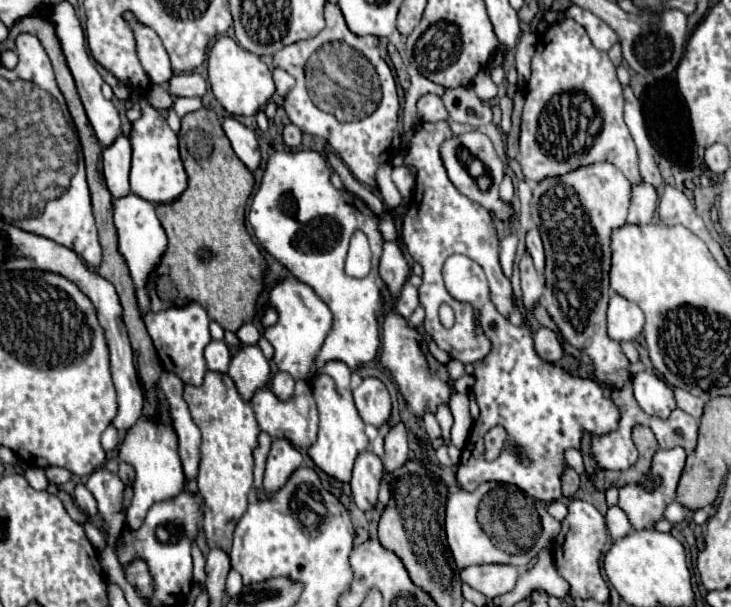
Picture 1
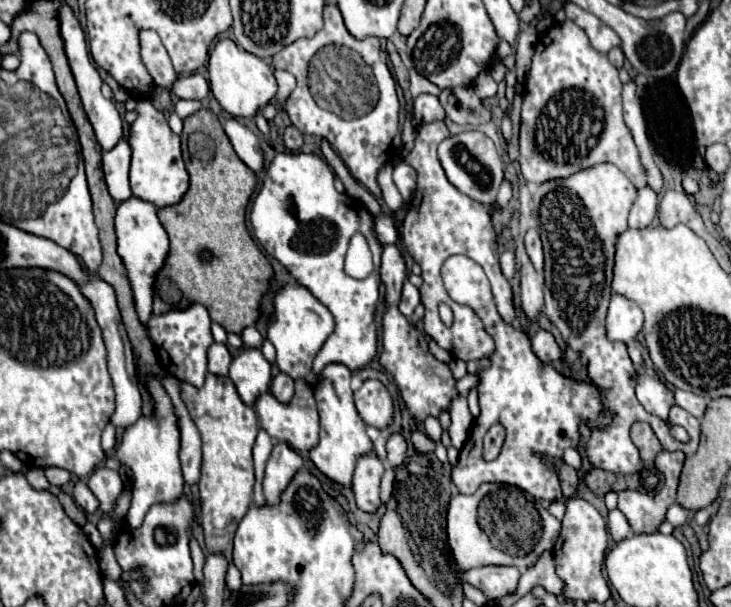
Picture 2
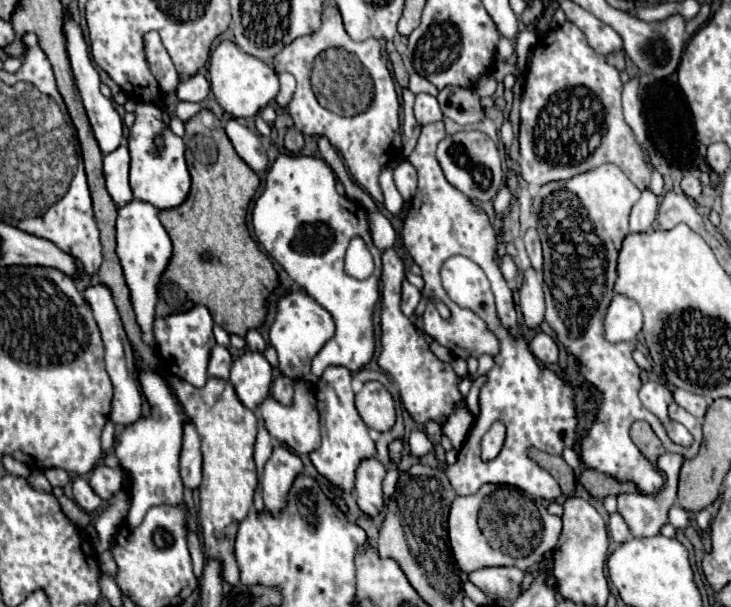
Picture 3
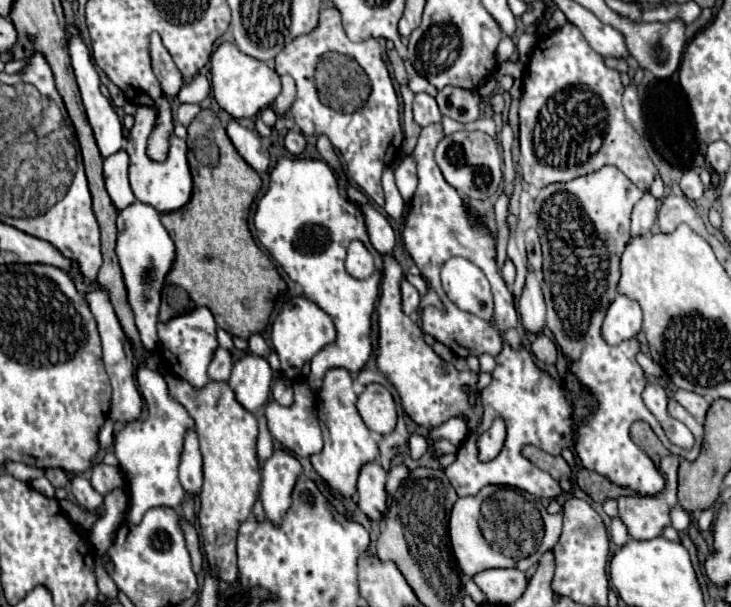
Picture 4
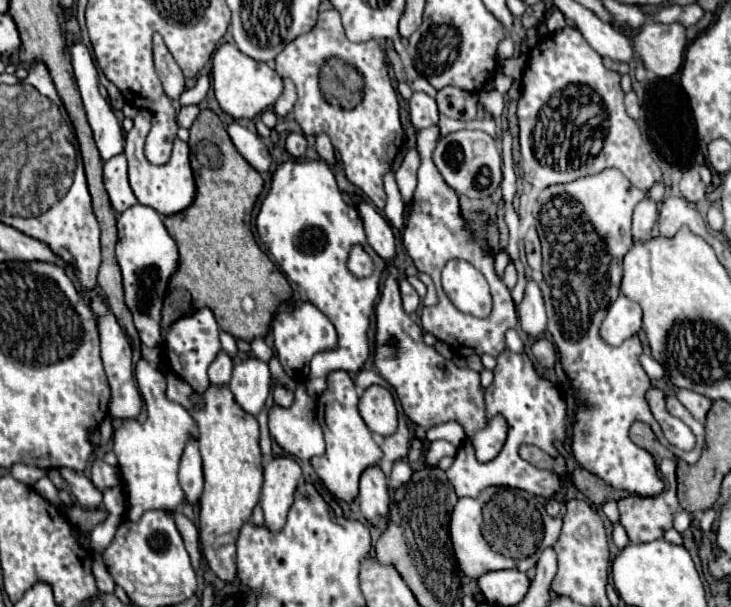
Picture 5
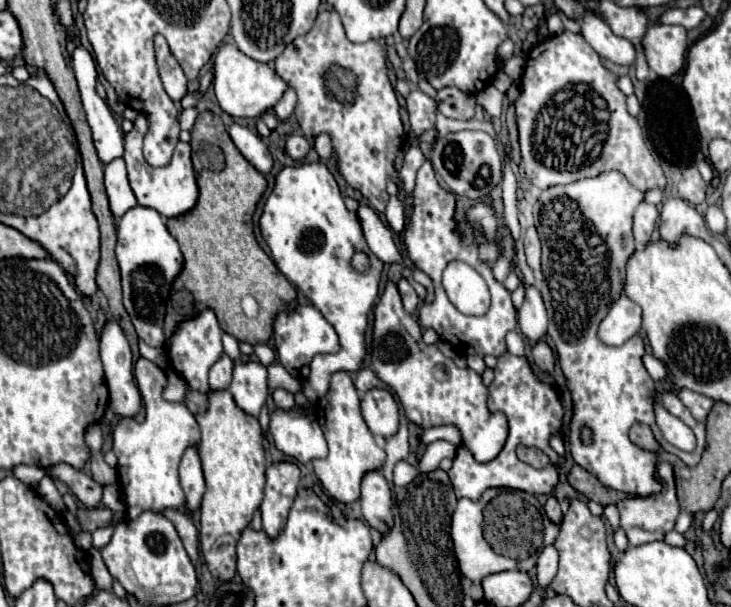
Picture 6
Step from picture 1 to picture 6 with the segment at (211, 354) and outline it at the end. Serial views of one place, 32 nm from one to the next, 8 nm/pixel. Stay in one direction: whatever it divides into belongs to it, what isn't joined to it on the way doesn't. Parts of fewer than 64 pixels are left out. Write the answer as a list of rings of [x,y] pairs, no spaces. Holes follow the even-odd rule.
[[[222,354],[220,360],[210,368],[210,388],[212,390],[222,390],[228,388],[232,380],[232,360]]]

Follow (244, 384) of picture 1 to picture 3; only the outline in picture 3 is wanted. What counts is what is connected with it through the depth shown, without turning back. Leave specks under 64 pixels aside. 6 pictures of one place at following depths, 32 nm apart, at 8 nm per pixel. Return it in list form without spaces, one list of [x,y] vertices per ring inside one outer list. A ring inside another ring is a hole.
[[[246,350],[238,360],[232,362],[230,382],[240,402],[246,408],[256,410],[256,404],[260,404],[260,400],[264,400],[264,396],[270,392],[272,366],[262,352]]]

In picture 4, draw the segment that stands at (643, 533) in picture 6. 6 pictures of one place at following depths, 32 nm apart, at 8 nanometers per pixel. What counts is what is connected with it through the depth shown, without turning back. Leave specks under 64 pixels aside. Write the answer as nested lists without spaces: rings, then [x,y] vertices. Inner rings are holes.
[[[664,456],[660,460],[660,472],[664,476],[664,490],[658,492],[656,496],[640,496],[640,494],[634,494],[634,496],[620,496],[618,498],[618,514],[622,518],[622,522],[626,524],[628,532],[632,538],[636,540],[648,540],[648,538],[656,538],[660,536],[662,528],[666,528],[670,524],[670,510],[678,504],[676,502],[676,484],[678,484],[678,466],[680,466],[680,456]]]

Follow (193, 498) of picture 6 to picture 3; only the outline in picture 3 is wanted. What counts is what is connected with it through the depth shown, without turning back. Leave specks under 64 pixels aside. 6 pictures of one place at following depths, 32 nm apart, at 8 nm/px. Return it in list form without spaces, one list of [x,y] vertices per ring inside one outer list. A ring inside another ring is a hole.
[[[184,422],[184,440],[180,452],[180,476],[184,486],[196,488],[202,480],[202,452],[200,436],[192,422]]]

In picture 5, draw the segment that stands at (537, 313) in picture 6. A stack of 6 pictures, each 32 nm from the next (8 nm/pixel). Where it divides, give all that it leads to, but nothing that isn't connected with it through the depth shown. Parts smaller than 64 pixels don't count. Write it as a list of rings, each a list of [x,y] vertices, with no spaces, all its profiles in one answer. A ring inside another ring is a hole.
[[[530,278],[524,290],[524,298],[518,306],[518,320],[522,330],[532,336],[540,338],[546,330],[546,308],[544,308],[544,298],[540,292],[540,286]]]

